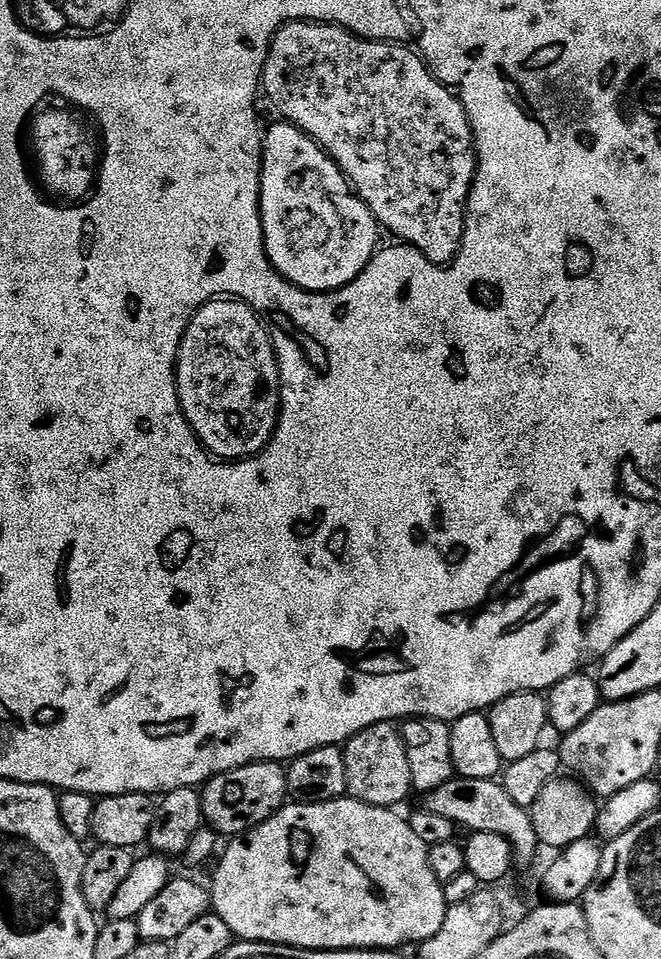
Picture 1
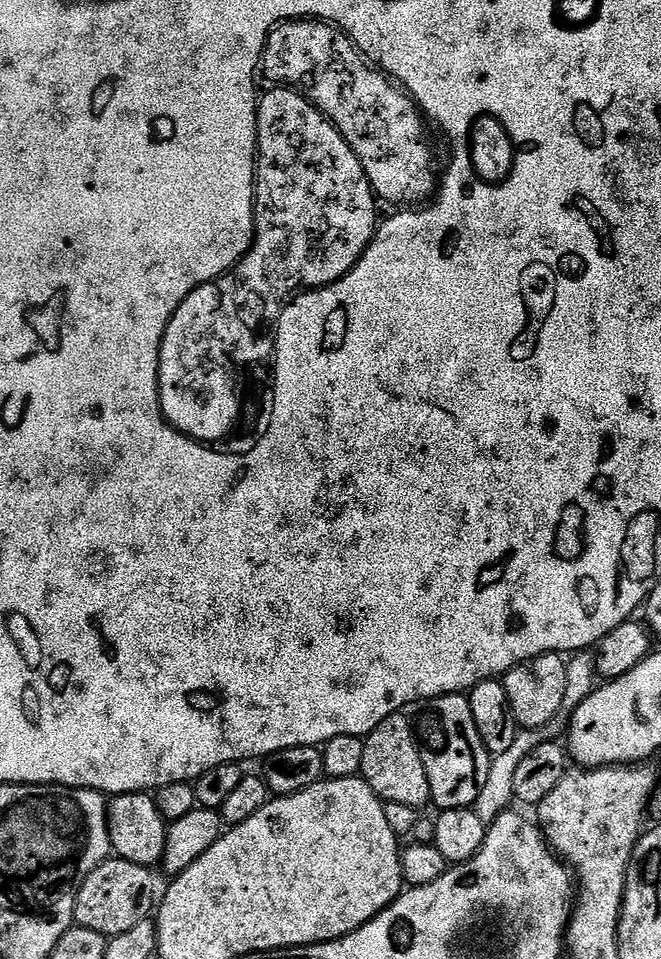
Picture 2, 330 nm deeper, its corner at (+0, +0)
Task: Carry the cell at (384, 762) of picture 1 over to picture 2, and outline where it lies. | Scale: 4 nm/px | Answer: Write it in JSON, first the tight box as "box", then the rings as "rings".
{"box":[360,714,432,810],"rings":[[[404,714],[386,718],[386,722],[382,722],[369,736],[363,737],[363,741],[360,776],[372,787],[376,796],[385,804],[410,806],[417,810],[424,810],[432,804],[422,744],[416,741],[416,732]]]}

